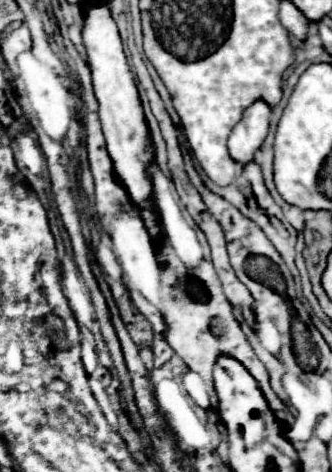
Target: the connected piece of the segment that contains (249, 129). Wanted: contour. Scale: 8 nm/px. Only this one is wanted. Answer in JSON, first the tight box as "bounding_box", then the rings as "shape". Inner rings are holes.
{"bounding_box":[229,101,271,163],"shape":[[[253,101],[241,121],[235,125],[235,129],[229,135],[229,153],[239,163],[249,163],[255,155],[255,151],[263,145],[269,129],[269,117],[271,107],[265,101]]]}

